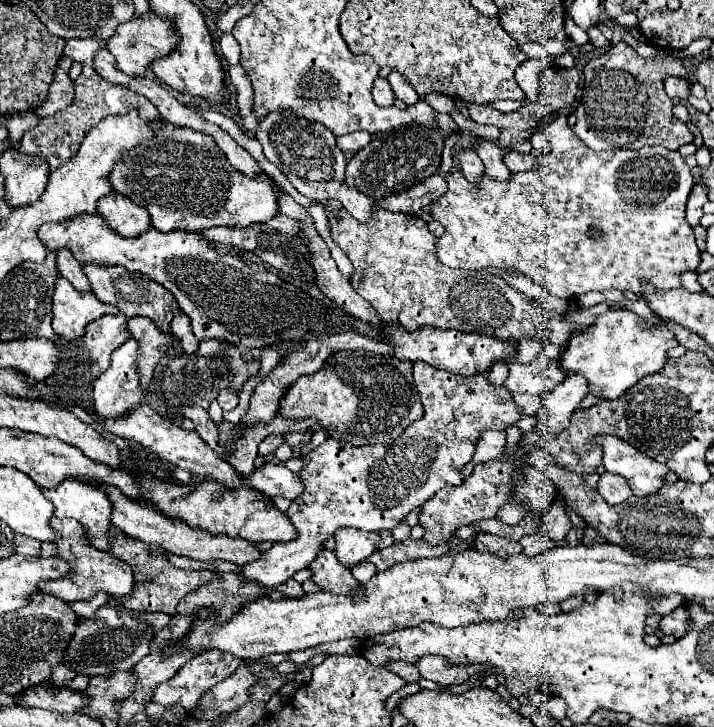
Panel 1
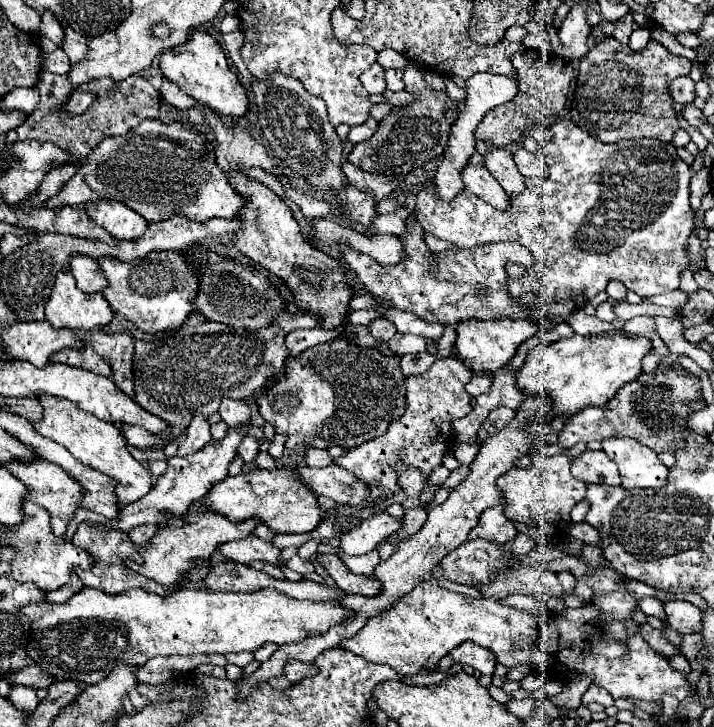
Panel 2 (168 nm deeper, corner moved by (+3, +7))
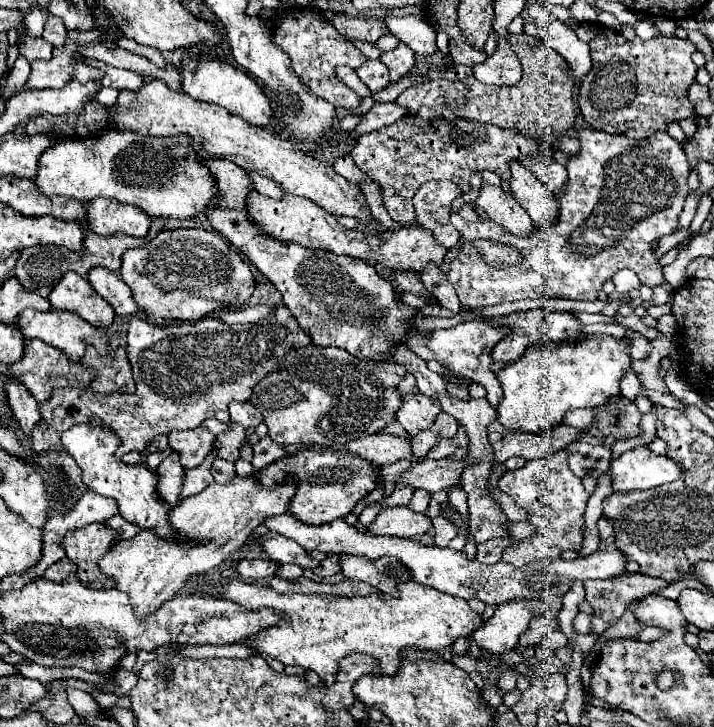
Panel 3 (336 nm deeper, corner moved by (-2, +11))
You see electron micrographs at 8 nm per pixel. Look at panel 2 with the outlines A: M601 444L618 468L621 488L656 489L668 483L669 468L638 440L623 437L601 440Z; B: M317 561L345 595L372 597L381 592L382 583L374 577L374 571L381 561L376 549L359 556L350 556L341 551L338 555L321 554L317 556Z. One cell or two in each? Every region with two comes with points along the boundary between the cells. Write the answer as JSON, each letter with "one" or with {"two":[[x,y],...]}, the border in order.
{"A":"one","B":{"two":[[337,555],[354,573],[373,575]]}}

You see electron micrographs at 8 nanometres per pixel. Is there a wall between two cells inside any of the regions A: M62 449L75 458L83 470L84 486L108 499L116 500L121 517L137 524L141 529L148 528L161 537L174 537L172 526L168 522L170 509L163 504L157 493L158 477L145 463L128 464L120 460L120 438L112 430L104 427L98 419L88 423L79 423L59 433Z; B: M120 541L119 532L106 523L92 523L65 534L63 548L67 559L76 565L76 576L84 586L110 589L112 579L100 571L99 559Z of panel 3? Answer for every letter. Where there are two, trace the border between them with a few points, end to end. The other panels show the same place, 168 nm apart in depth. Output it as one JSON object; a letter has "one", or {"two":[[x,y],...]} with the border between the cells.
{"A":"one","B":"one"}

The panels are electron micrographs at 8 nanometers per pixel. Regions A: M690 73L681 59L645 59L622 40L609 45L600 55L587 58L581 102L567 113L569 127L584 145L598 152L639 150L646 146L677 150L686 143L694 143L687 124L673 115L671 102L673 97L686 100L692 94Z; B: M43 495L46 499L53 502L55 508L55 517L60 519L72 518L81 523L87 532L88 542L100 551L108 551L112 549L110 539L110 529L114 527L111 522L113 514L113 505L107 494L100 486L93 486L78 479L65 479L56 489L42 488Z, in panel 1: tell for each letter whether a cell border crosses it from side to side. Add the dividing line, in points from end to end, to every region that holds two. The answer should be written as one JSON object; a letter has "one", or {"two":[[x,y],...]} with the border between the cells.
{"A":{"two":[[688,78],[668,75],[662,81],[664,90],[672,97]]},"B":"one"}

